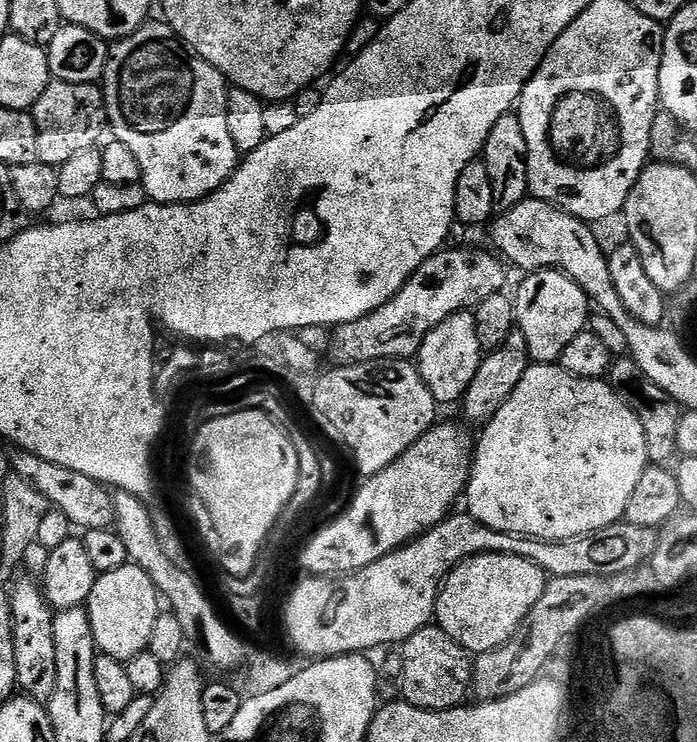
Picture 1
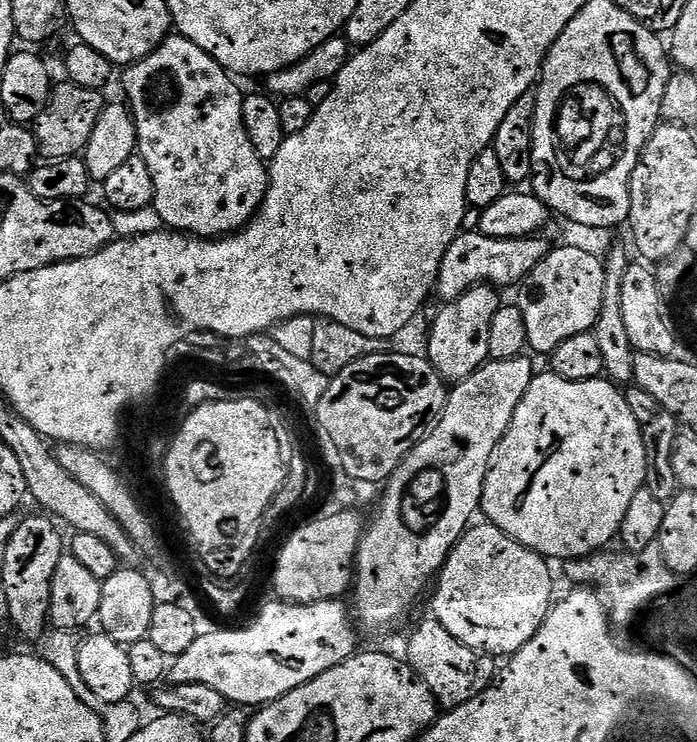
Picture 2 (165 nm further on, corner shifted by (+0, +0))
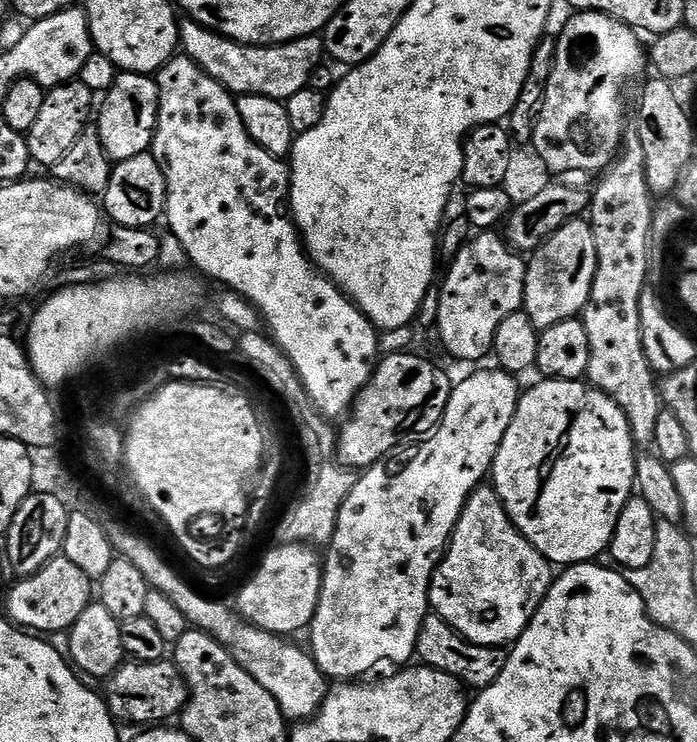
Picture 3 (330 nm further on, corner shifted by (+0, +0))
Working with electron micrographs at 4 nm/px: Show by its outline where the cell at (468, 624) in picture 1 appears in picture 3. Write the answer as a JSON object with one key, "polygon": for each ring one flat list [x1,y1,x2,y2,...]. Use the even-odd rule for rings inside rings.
{"polygon":[[481,486,472,491,452,532,452,538,448,541,448,547,436,566,428,591,428,602,435,615,442,617,470,643,481,644,483,648,504,648,515,644,516,639,524,633,532,621,532,615,546,598,553,579,553,565,512,525,496,489]]}

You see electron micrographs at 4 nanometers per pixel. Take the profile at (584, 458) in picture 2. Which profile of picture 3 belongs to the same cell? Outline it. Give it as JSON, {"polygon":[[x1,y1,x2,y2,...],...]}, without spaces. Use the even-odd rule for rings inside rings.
{"polygon":[[549,380,539,381,532,389,521,395,514,418,510,422,510,430,506,430,506,438,502,438,502,446,498,446,498,454,492,463,490,473,491,487,496,489,498,498,504,503,512,525,519,530,526,539,544,555,549,564,553,566,571,566,574,564,587,564,595,561,598,556,609,551,614,526,618,526,618,514,622,514,622,506,632,499,636,486,636,461,638,459,638,446,632,440,630,426,626,422,626,414,606,394,584,380]]}

